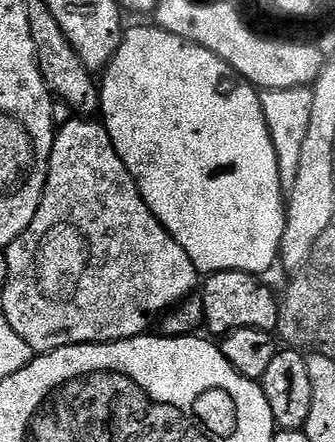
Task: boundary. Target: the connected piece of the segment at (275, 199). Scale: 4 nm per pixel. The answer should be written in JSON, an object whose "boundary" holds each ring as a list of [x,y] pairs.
{"boundary":[[[150,24],[150,26],[133,26],[130,30],[128,27],[122,33],[121,43],[115,56],[100,75],[99,89],[101,91],[99,114],[115,144],[115,152],[119,152],[123,164],[127,164],[127,172],[131,172],[147,208],[151,208],[151,212],[159,220],[159,224],[163,224],[163,228],[167,228],[169,235],[185,249],[187,256],[191,256],[198,272],[210,275],[217,274],[221,270],[238,270],[265,276],[273,265],[275,267],[278,265],[281,237],[285,231],[287,198],[281,189],[279,160],[275,156],[275,144],[271,144],[271,132],[267,132],[267,124],[263,120],[261,96],[257,87],[238,75],[214,52],[200,47],[197,43],[191,43],[179,36],[172,35],[171,32],[162,30],[156,24]]]}

